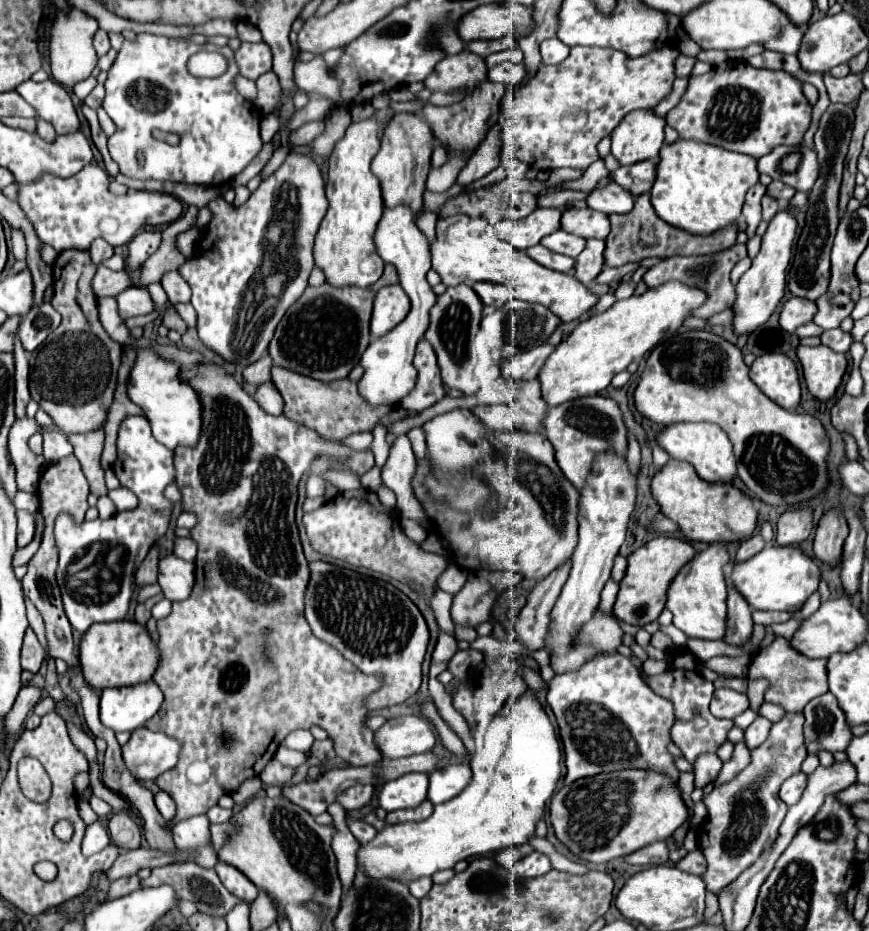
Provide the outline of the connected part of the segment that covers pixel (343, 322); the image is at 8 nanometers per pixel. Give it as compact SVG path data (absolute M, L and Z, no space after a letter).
M384 265L384 275L368 289L364 287L334 287L328 281L320 287L306 287L300 299L286 311L270 341L270 357L274 365L296 371L318 381L336 381L348 377L354 365L360 363L364 349L370 345L370 315L378 289L398 285L398 271Z

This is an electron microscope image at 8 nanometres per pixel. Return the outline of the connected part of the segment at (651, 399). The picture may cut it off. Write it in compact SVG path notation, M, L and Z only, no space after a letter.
M680 331L658 343L646 359L644 373L634 391L634 405L644 417L658 425L670 425L676 421L710 421L720 425L734 445L738 477L756 497L768 505L798 505L798 501L812 499L828 485L826 455L830 441L822 423L808 413L786 411L770 401L750 381L748 367L742 361L740 349L710 331Z

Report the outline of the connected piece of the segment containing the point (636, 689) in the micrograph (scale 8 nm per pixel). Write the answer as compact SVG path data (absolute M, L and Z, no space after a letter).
M598 653L590 657L580 669L554 675L548 683L548 705L556 715L560 727L560 737L566 751L566 783L572 783L580 777L592 777L602 771L618 771L628 767L644 767L666 773L668 777L678 779L678 771L672 763L672 755L666 745L670 743L670 727L674 723L672 703L664 697L658 697L640 677L638 669L630 663L628 657L620 653Z

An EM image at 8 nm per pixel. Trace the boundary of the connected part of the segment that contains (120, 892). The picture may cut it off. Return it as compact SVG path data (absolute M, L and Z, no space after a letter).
M138 875L122 877L122 879L118 879L118 881L112 883L112 887L108 891L108 897L110 899L118 899L118 897L124 897L124 895L130 895L136 889L140 889L140 877Z

